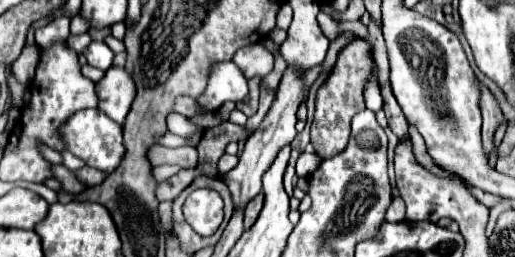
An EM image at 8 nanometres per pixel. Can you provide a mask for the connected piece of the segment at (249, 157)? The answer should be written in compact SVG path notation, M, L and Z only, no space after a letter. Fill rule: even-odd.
M288 67L280 79L280 85L276 89L276 97L272 101L272 107L270 111L266 113L264 121L258 125L258 129L252 131L252 135L248 137L242 153L240 153L240 161L238 165L228 171L224 175L224 183L228 185L230 193L232 193L232 201L234 201L234 209L244 209L254 197L256 193L262 191L262 175L264 171L272 165L272 161L276 159L280 147L292 143L292 139L296 137L296 111L298 111L298 105L302 103L304 99L304 81L302 81L302 71L298 67Z

